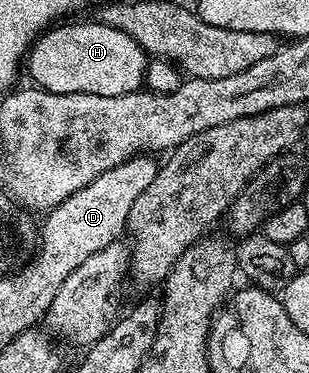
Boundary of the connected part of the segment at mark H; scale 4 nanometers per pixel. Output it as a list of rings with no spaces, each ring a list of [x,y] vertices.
[[[99,20],[82,22],[80,24],[60,24],[42,32],[33,41],[26,57],[31,80],[37,87],[50,93],[86,93],[103,97],[117,97],[118,94],[128,94],[139,91],[147,77],[148,55],[144,48],[116,27],[106,26]]]

